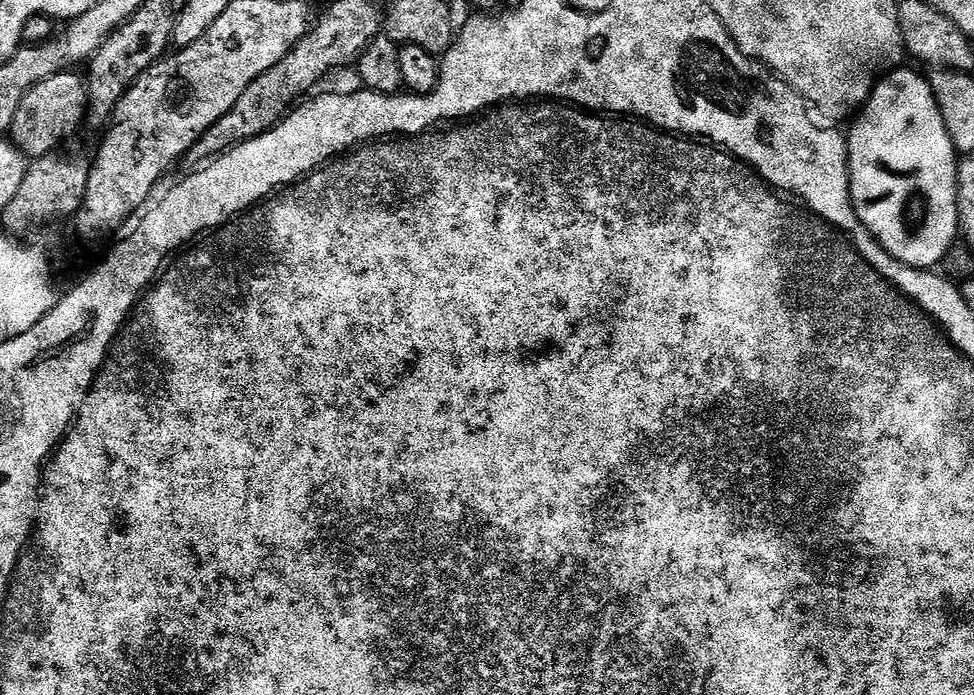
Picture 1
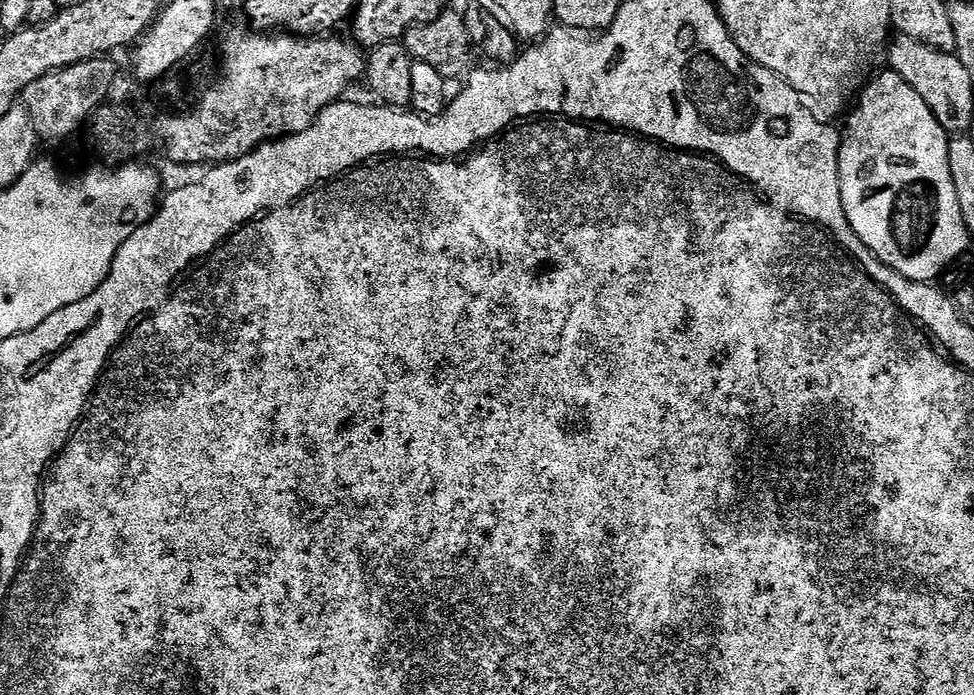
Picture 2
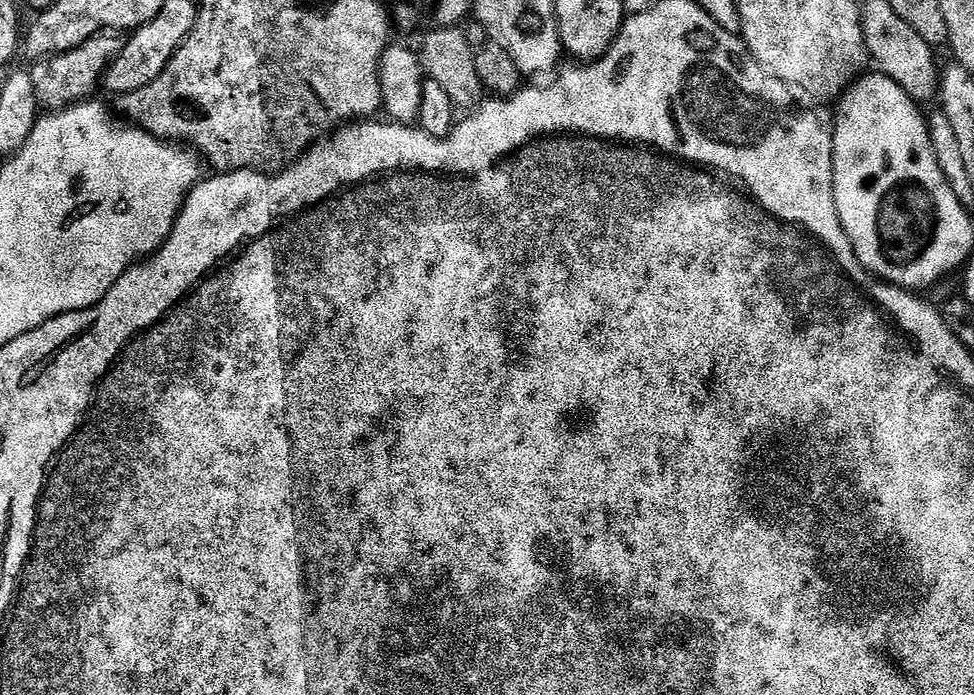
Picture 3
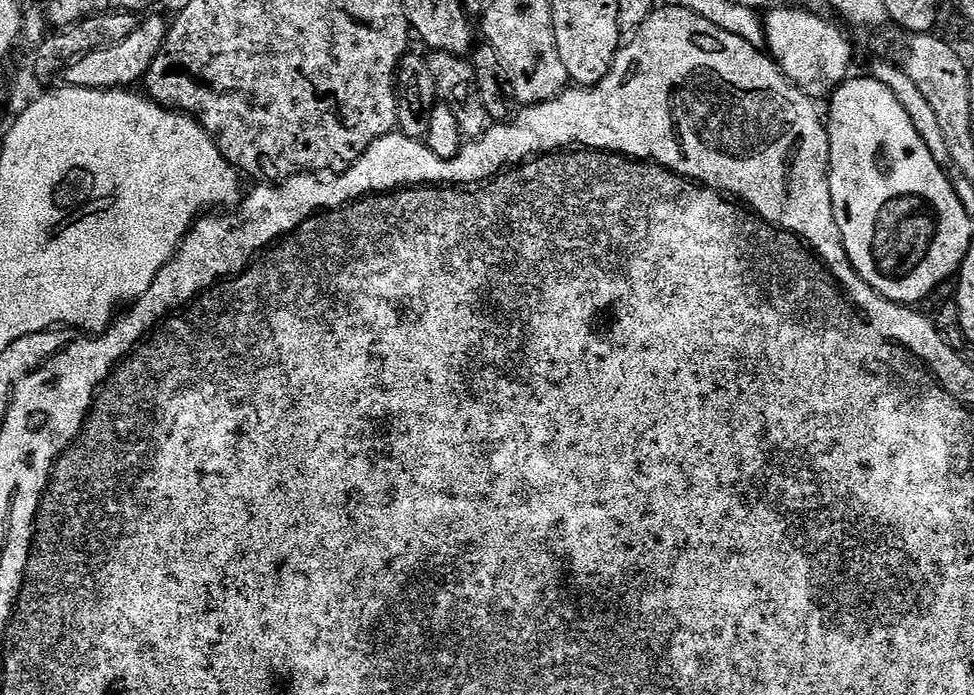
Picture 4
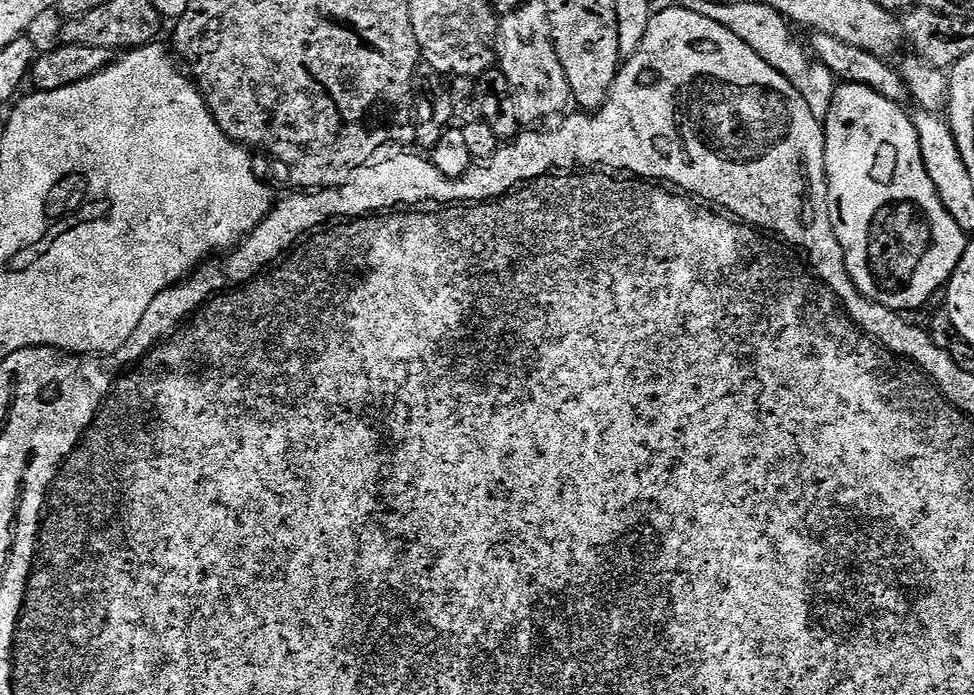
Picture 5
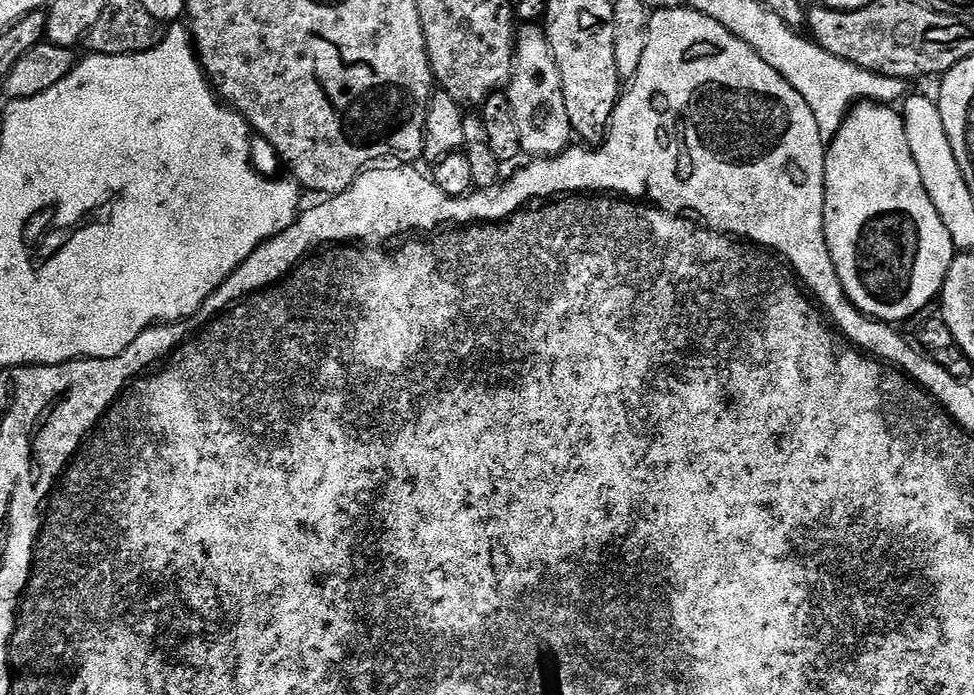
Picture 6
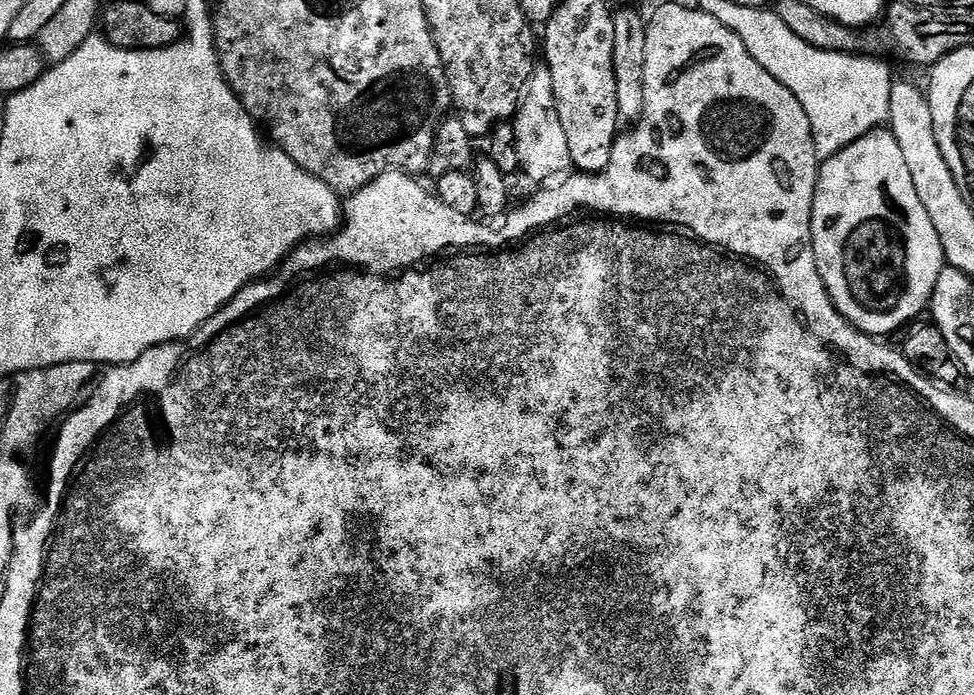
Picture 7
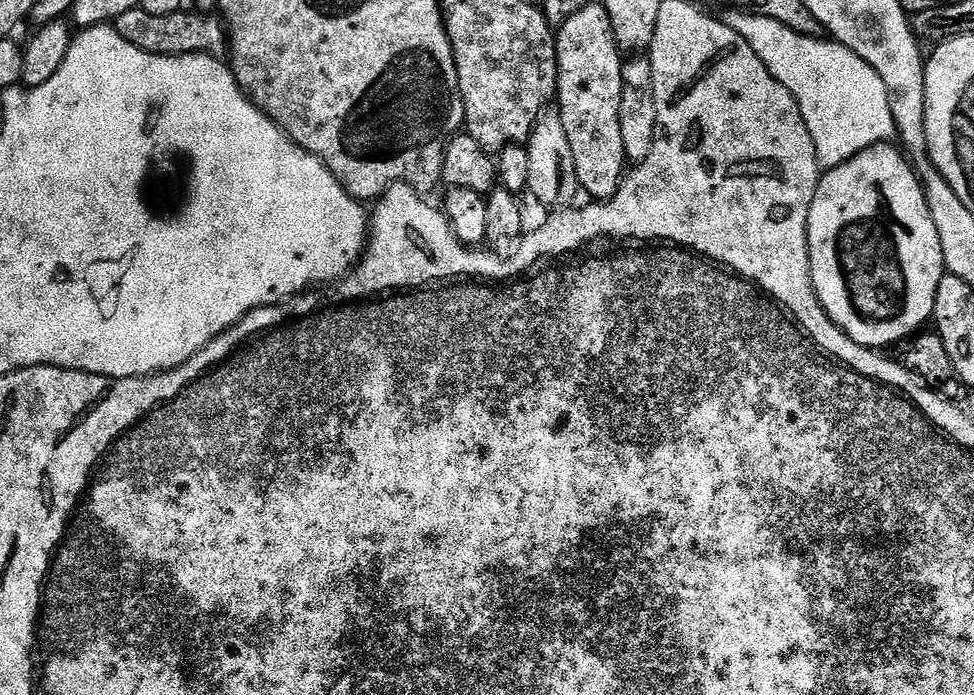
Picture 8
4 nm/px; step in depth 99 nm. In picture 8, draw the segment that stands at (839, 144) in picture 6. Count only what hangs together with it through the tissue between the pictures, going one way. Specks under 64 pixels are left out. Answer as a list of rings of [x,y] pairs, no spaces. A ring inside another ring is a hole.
[[[895,143],[870,146],[842,166],[829,168],[821,175],[814,190],[814,202],[810,202],[808,253],[812,285],[821,306],[858,346],[887,349],[887,344],[907,341],[925,327],[927,320],[929,323],[933,319],[938,286],[946,275],[942,242],[915,167]]]

